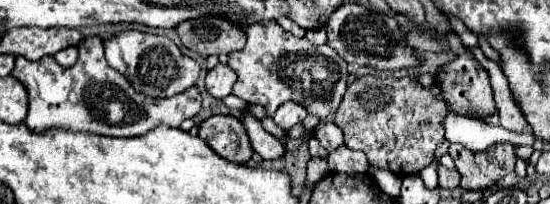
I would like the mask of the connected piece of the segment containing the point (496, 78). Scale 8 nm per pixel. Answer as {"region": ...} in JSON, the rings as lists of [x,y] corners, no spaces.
{"region":[[[475,47],[471,50],[473,56],[481,62],[481,66],[489,72],[489,78],[491,78],[491,86],[495,90],[495,102],[497,102],[497,110],[499,110],[499,124],[511,132],[517,132],[517,134],[523,134],[529,124],[519,108],[519,104],[515,102],[511,90],[509,90],[509,82],[507,82],[507,76],[503,74],[501,66],[497,62],[492,61]]]}

